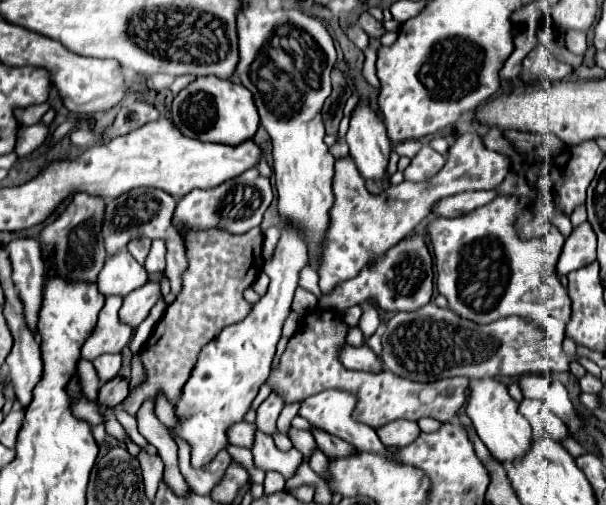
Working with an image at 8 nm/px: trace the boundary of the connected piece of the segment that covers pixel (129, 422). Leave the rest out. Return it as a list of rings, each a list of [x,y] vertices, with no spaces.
[[[116,406],[114,408],[114,413],[117,420],[120,422],[123,428],[128,432],[128,434],[130,435],[130,437],[135,443],[143,447],[149,445],[149,442],[147,442],[146,438],[139,433],[137,429],[136,420],[133,416],[127,415],[127,412],[125,412],[119,406]]]

